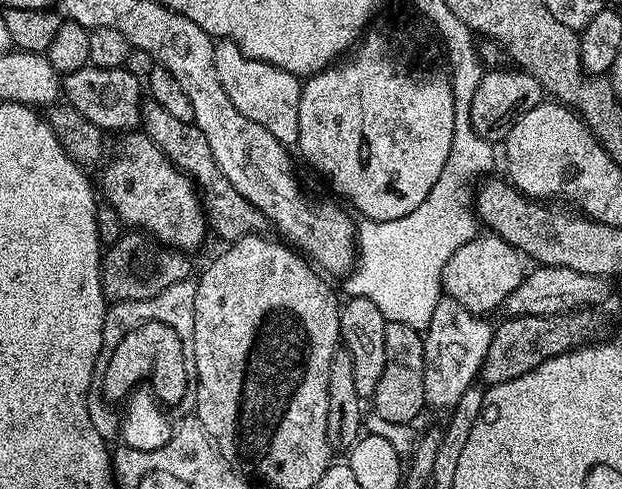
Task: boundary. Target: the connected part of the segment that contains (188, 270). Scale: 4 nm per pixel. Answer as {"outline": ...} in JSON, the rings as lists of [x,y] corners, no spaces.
{"outline":[[[139,230],[125,231],[120,240],[114,242],[102,256],[100,277],[105,301],[126,302],[154,298],[193,275],[192,264],[188,260],[191,259],[185,253],[168,248]]]}

